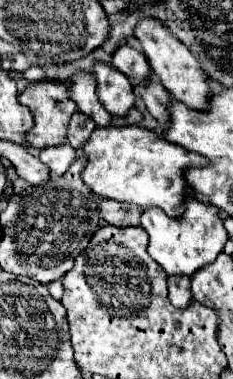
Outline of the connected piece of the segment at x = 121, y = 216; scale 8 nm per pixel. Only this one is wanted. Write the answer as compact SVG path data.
M105 199L101 203L101 217L109 225L121 225L121 227L139 225L139 219L141 219L143 211L145 211L143 207L135 207L135 205L119 203L119 201L109 201L109 199Z

